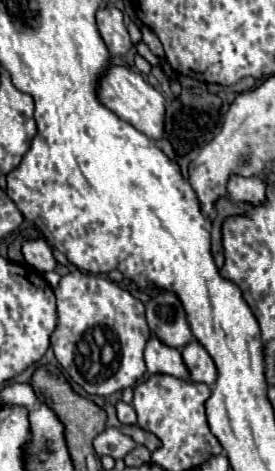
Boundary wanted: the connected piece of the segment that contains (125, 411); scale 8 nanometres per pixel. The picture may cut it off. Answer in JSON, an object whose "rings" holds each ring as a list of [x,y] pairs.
{"rings":[[[122,400],[116,404],[116,414],[118,414],[118,420],[122,424],[136,424],[136,412],[134,412],[134,408],[130,404],[122,402]]]}

